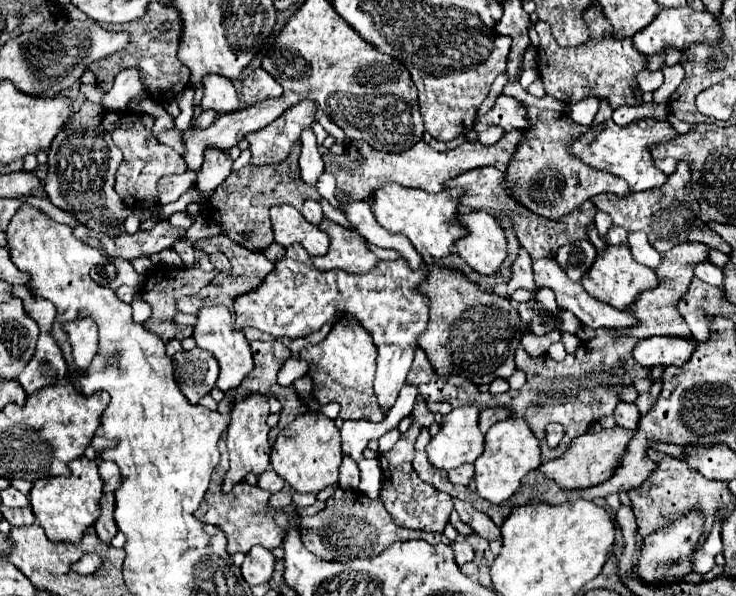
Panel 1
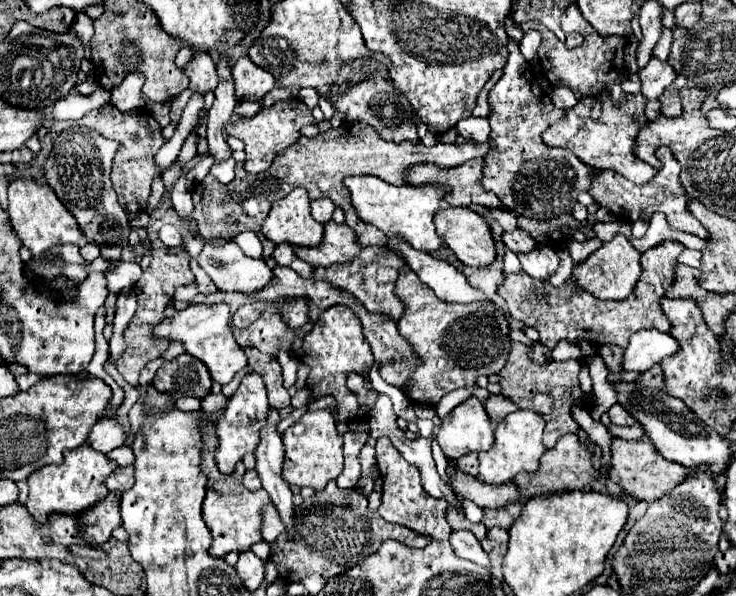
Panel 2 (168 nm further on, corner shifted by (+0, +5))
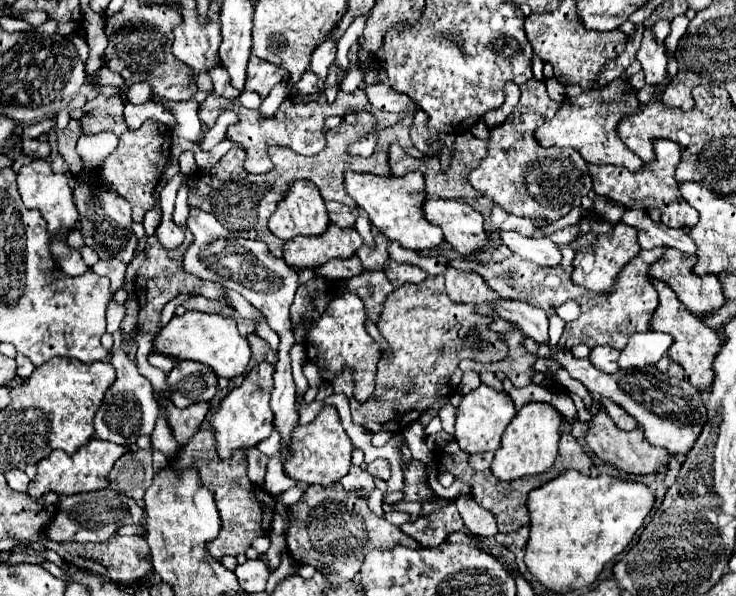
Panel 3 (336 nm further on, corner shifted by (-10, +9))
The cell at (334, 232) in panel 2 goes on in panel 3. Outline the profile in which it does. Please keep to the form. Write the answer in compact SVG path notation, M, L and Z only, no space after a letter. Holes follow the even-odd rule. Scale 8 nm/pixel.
M329 224L329 228L319 234L319 236L295 236L293 240L287 240L283 246L283 260L295 268L295 270L305 270L305 268L319 268L331 258L351 258L363 244L363 238L355 228L339 228L335 224Z

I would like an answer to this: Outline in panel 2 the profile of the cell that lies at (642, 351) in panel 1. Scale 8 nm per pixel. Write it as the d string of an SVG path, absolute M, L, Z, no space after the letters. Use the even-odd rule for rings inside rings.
M655 328L651 330L639 330L631 336L629 346L625 348L625 370L645 372L659 364L663 358L673 356L679 352L679 344L671 334L659 332Z

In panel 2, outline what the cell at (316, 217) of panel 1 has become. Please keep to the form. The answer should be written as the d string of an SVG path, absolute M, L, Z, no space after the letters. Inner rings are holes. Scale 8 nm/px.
M317 198L317 200L311 200L311 216L325 224L331 220L331 214L335 210L335 204L329 200L329 198Z

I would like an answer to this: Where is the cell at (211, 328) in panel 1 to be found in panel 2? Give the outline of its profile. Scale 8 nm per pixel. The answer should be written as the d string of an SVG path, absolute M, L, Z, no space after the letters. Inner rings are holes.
M225 302L219 304L189 304L185 310L179 310L173 318L167 318L155 328L155 334L161 338L179 340L185 346L185 352L197 356L211 372L211 378L219 384L229 384L233 376L247 366L247 356L237 344L231 332L231 314Z

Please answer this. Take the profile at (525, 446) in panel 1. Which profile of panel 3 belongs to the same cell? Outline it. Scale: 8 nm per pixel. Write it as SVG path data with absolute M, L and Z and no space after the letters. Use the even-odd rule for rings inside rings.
M529 402L525 404L511 424L507 426L501 446L495 452L495 458L491 462L491 472L499 480L515 480L523 476L533 476L549 470L557 456L557 442L559 442L559 428L561 428L563 416L545 402Z

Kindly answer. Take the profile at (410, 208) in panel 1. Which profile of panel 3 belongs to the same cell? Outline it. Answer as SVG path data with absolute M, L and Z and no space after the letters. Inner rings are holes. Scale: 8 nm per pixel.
M349 170L343 176L345 176L345 182L343 182L345 192L357 202L359 208L367 212L371 224L389 240L397 240L403 248L409 248L409 250L427 250L443 242L441 230L423 218L421 204L425 200L425 194L423 194L425 178L419 172L407 172L395 178L395 176L359 174Z

